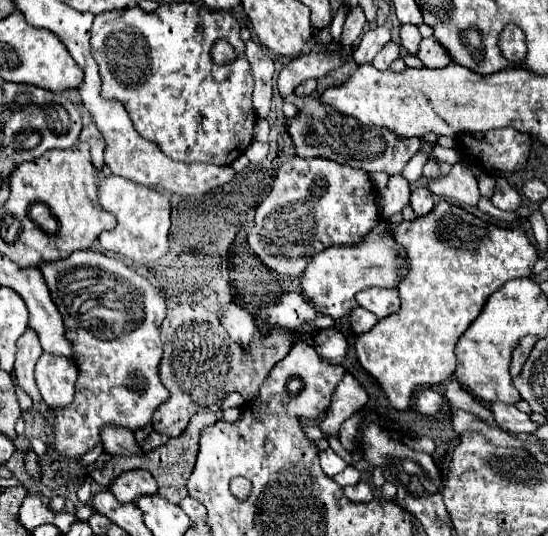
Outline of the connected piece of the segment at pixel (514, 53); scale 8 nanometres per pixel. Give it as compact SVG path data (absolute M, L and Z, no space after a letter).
M507 24L503 28L503 32L499 34L499 50L501 54L511 62L517 64L517 68L523 64L523 58L527 54L527 46L525 46L525 34L519 26L515 24Z

